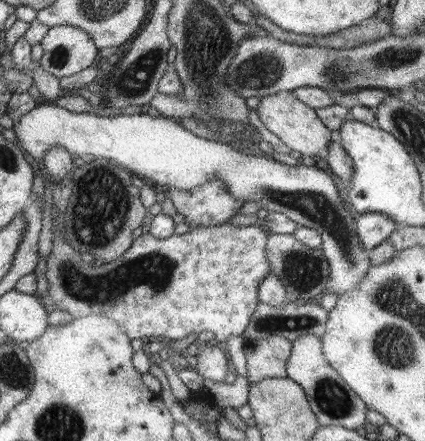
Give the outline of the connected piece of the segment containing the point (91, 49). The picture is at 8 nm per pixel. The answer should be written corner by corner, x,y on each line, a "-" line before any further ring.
57,25
40,41
43,54
38,65
54,77
74,75
96,64
96,47
84,31
72,26

